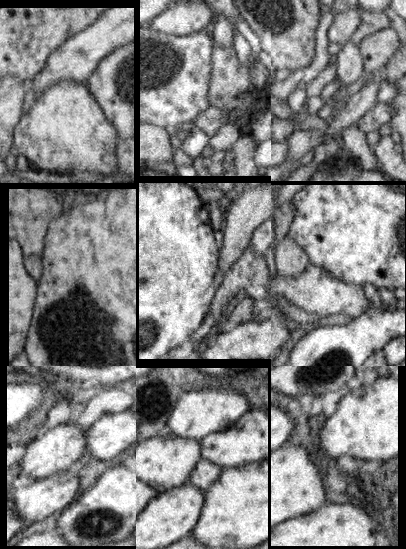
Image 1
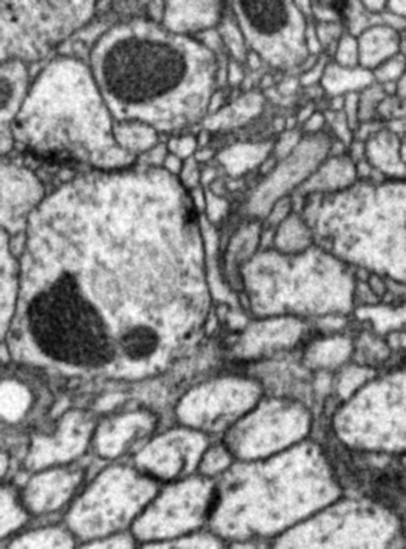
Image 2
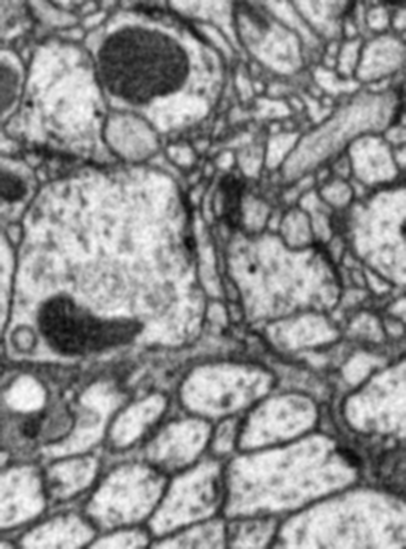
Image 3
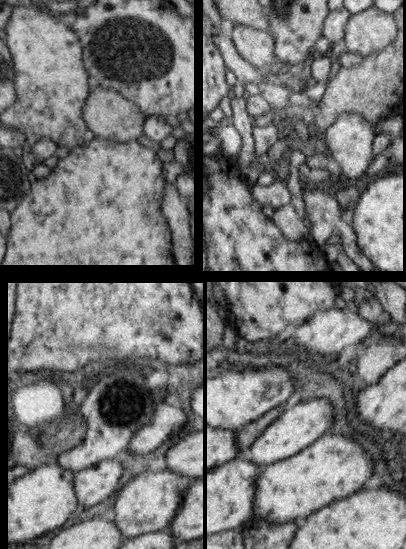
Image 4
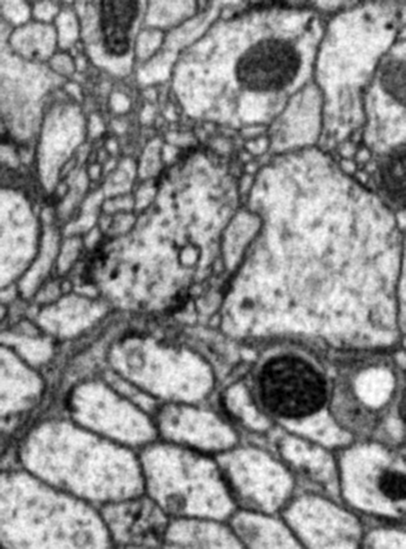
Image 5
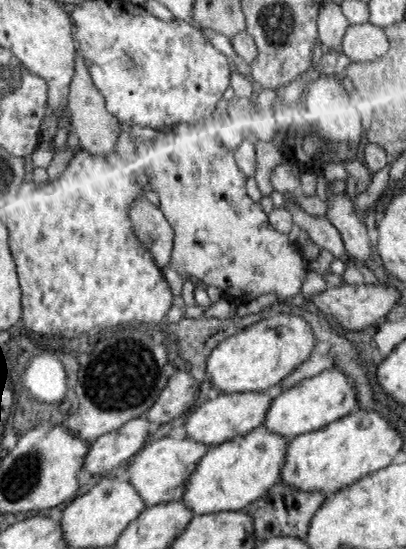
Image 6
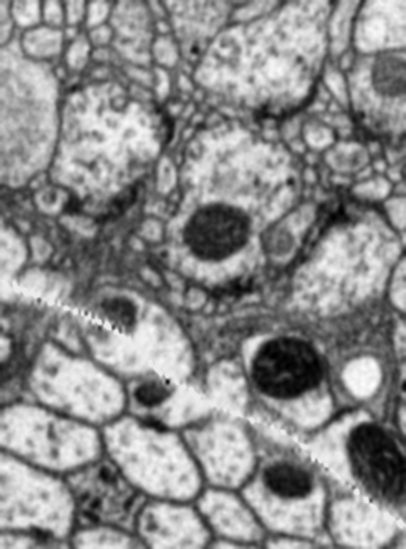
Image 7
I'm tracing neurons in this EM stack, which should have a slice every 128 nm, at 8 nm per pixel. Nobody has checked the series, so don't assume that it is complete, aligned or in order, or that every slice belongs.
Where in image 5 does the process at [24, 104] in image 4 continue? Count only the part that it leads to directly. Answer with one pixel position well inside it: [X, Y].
[354, 39]

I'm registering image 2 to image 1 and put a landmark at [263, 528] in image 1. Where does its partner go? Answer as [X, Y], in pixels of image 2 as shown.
[266, 530]

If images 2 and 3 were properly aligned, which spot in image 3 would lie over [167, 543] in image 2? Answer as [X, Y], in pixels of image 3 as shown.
[168, 544]

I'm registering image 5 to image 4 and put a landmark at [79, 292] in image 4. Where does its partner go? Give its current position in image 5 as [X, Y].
[334, 281]

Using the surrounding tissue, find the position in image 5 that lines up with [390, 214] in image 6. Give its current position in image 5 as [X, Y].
[21, 216]

